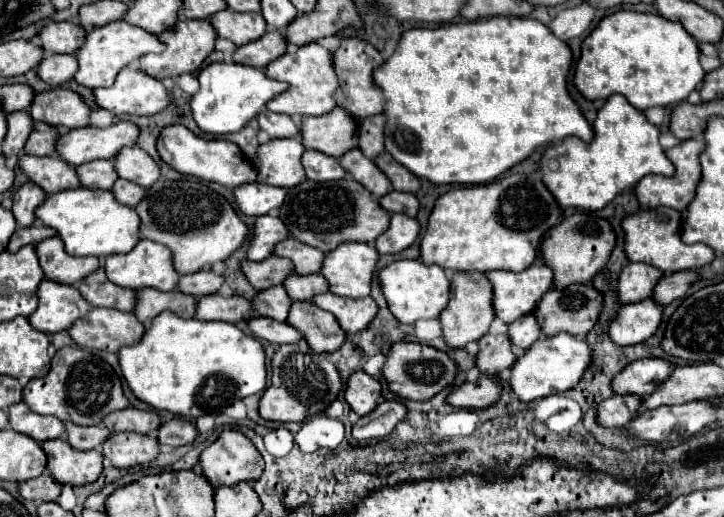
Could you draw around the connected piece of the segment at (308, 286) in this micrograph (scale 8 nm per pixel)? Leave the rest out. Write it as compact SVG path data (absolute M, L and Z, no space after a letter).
M294 272L282 282L282 286L286 288L290 300L312 300L314 294L326 292L326 280L320 274L300 276Z

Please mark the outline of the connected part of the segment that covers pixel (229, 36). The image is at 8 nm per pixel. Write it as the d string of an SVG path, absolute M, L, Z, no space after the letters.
M228 8L212 14L210 24L216 30L218 38L226 38L226 40L234 42L236 46L258 40L266 30L266 20L258 12L238 14Z

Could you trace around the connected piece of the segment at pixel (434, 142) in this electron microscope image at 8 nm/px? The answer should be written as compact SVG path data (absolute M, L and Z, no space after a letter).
M488 18L488 20L476 20L476 22L452 22L438 28L412 28L406 30L400 38L400 44L396 52L374 70L372 80L378 88L382 88L386 96L384 106L384 148L386 152L402 166L406 166L414 176L426 178L434 184L484 184L494 178L498 178L502 172L512 168L514 164L528 158L536 148L550 144L554 140L562 140L568 136L576 136L584 142L590 142L592 130L586 118L582 116L578 104L568 96L566 90L566 78L570 72L572 52L566 42L558 40L542 22L532 18Z

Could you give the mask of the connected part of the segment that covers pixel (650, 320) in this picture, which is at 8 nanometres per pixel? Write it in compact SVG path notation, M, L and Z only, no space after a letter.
M650 298L636 304L626 304L612 320L608 336L618 346L634 346L648 340L658 330L660 320L662 306L658 306Z

